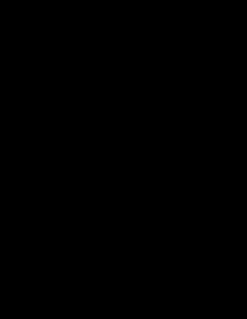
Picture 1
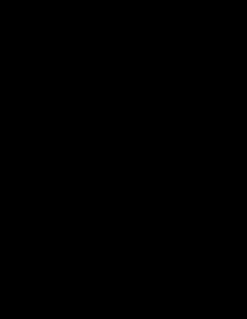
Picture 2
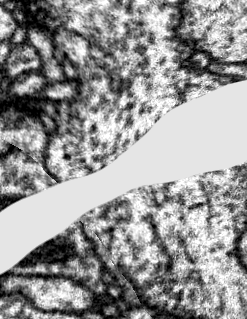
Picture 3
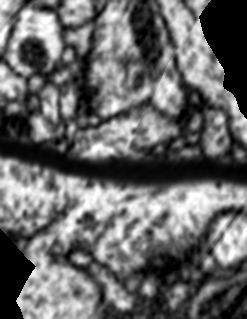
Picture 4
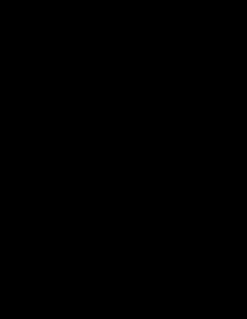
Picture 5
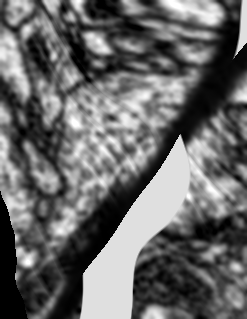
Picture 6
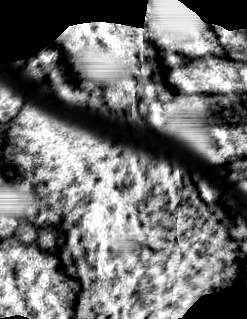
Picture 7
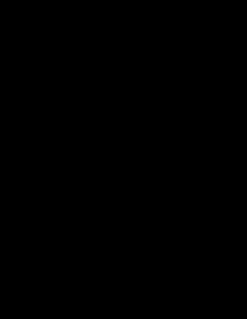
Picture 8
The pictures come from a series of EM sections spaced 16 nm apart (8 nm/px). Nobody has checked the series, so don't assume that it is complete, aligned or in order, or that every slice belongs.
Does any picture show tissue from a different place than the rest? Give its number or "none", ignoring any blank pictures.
none

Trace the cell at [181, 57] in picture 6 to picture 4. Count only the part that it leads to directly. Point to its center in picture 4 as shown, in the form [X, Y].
[38, 126]

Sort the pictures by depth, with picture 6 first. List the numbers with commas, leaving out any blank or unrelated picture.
6, 7, 4, 3

